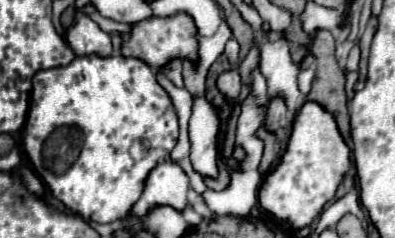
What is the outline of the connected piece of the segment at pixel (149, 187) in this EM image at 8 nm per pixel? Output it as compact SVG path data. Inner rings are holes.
M172 160L160 162L146 180L146 188L140 200L132 206L132 216L146 216L150 208L170 206L182 212L188 206L188 176Z

